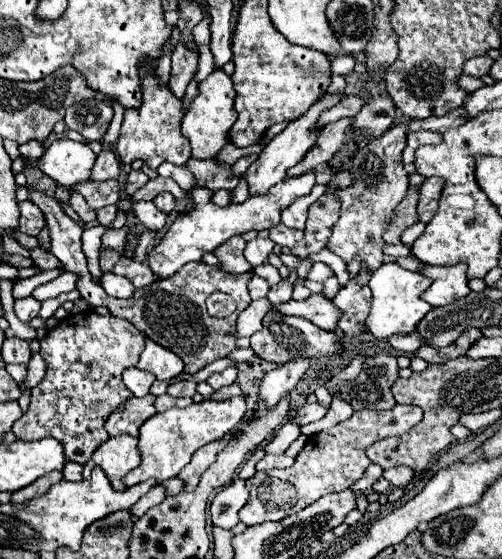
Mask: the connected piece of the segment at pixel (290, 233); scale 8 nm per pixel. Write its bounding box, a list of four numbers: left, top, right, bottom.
[269,223,303,249]

